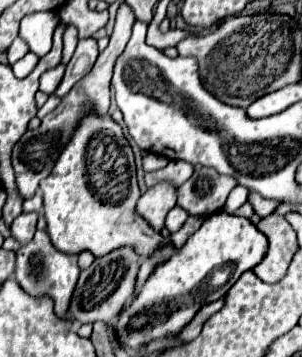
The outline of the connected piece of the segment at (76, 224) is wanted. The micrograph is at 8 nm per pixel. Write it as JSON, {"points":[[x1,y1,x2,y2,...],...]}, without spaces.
{"points":[[89,108,89,110,85,112,85,116,81,118,79,126,75,128,75,134,71,136,71,142,67,142,67,146,65,146,63,152,59,154,59,158,57,158,51,174,39,184,39,188,41,188,41,192,43,192,43,212,45,212,45,220,47,220,47,232,49,232,49,236,51,236,53,246,55,246,57,250,61,250,61,252,79,254,79,252,83,252,83,250,91,250,95,256,105,256,105,254,109,254,109,252,115,250,115,248,135,246,135,250,139,250,139,260,145,260,145,258,151,256,151,250,159,250,159,242,163,242,163,236,161,236,161,234,155,234,155,232,149,228,149,224,135,212,135,202,139,200,139,186,137,186,137,176,135,176,133,150,131,150,125,134,123,134,123,128,121,128,111,116,99,116,99,114,95,114,93,108]]}

